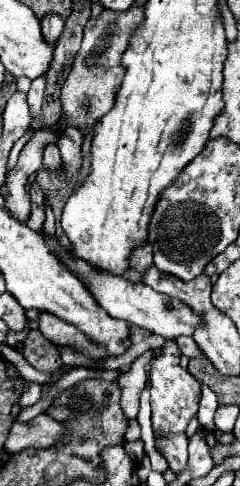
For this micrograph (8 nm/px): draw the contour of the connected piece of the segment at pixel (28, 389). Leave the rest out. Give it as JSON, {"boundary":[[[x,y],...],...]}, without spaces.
{"boundary":[[[29,382],[29,385],[25,385],[20,397],[19,405],[21,408],[26,408],[34,405],[41,399],[41,385]]]}

